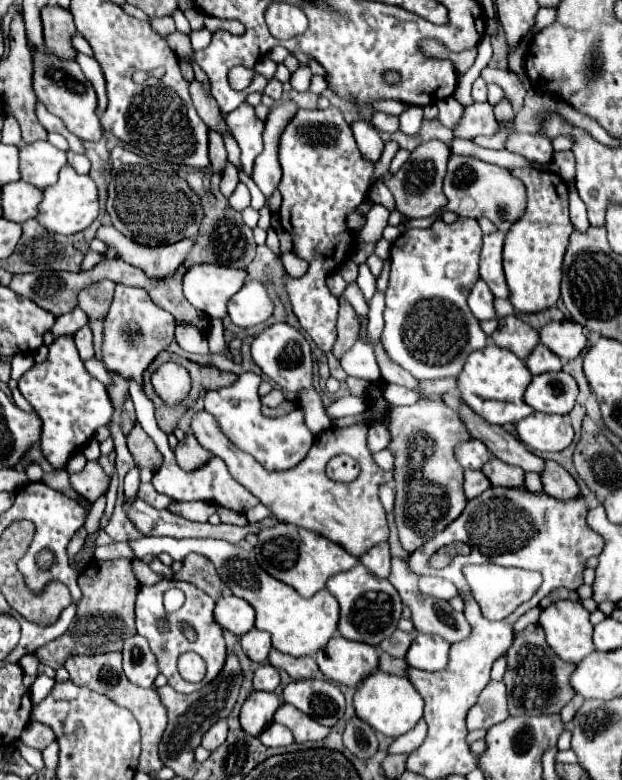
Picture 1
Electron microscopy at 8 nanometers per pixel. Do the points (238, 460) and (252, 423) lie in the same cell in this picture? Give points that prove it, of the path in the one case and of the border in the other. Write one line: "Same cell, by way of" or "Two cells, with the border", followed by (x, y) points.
Two cells, with the border (204, 409), (217, 417), (222, 433), (225, 433), (227, 438), (235, 443), (235, 446), (256, 458), (266, 469), (279, 471), (294, 467)

